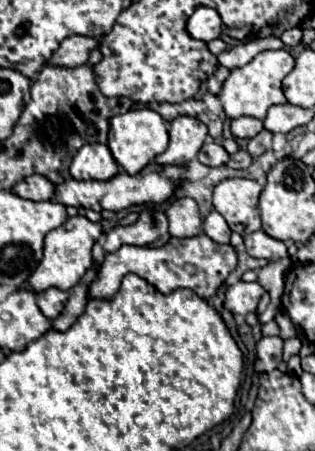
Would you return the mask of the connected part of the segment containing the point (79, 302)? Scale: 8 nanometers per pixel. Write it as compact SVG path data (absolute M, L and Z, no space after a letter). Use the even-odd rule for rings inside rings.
M82 282L76 284L72 288L72 294L70 294L62 314L52 322L52 328L60 330L60 332L68 330L76 322L76 318L84 312L84 306L88 304L88 300L90 300L90 296L88 296L88 284L82 284Z

